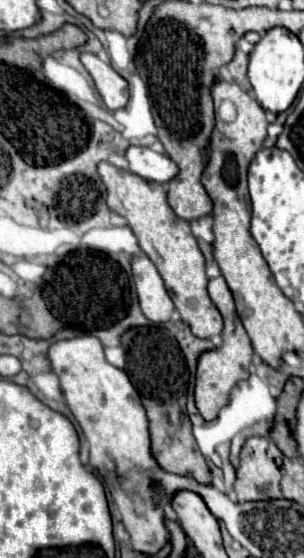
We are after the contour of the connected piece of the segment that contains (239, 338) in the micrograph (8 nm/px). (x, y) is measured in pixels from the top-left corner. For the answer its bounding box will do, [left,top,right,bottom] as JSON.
[194,277,254,421]

